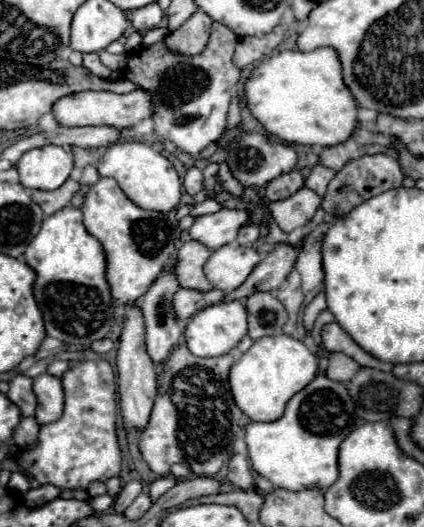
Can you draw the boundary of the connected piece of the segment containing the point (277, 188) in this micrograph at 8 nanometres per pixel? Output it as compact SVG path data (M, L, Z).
M299 170L287 172L285 176L277 176L277 180L271 180L265 186L265 196L267 200L285 200L289 196L293 196L299 188L303 188L305 178Z

